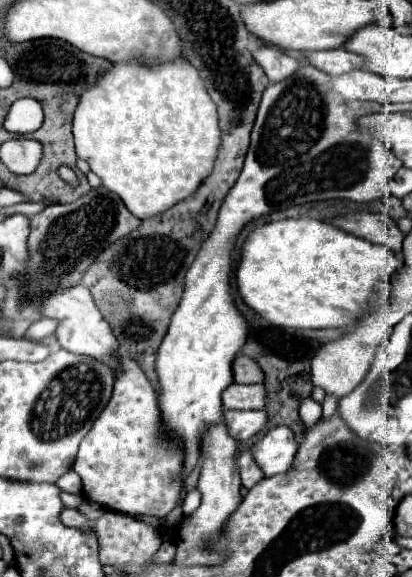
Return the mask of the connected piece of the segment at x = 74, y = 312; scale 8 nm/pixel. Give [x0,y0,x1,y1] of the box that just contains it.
[42,286,118,370]

